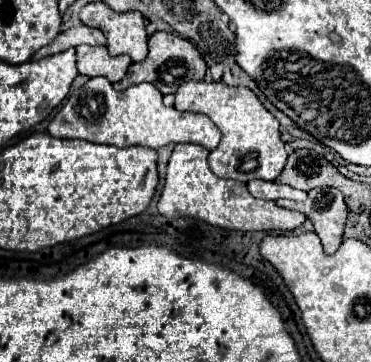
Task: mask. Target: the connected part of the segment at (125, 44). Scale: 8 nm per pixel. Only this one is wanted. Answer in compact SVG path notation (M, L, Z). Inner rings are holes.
M92 2L80 10L80 20L86 26L104 32L110 56L126 54L132 58L132 62L142 62L146 58L148 34L144 28L144 16L140 12L118 14L104 2Z

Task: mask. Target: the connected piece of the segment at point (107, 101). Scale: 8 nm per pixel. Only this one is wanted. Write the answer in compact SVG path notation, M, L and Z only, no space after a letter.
M90 78L82 88L74 90L66 104L50 120L48 134L54 138L80 138L118 148L146 146L154 150L178 142L192 142L204 146L206 150L214 150L220 142L220 132L208 116L166 108L162 104L160 90L152 84L144 82L130 86L126 92L116 92L106 78Z

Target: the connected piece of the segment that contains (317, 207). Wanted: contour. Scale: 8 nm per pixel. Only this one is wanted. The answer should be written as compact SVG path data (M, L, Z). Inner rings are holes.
M314 188L308 192L306 202L278 200L276 204L306 214L312 220L314 230L320 236L326 254L334 254L340 248L344 222L348 216L348 208L344 204L342 192L334 188Z

